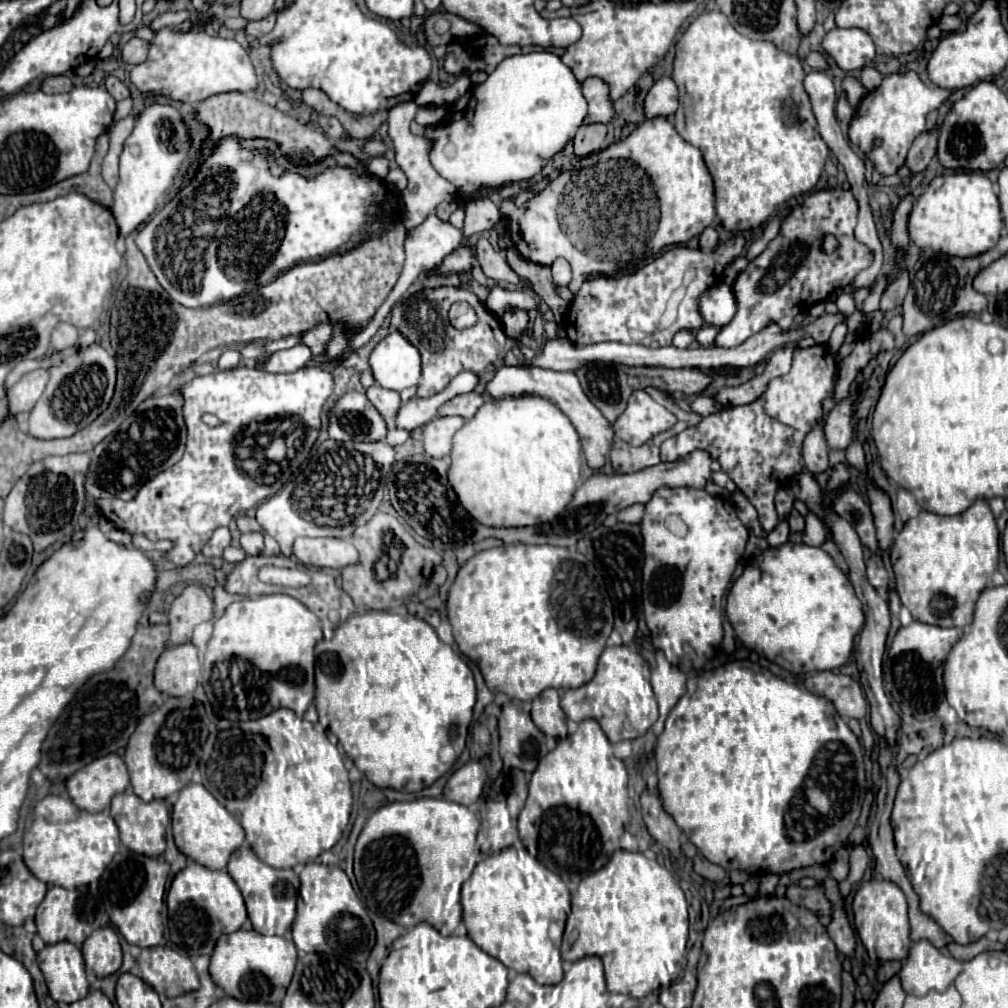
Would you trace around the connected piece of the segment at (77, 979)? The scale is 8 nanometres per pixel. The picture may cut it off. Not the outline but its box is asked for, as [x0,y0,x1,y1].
[38,941,88,1003]

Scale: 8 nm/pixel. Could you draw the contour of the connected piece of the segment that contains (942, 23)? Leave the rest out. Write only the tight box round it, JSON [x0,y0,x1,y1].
[938,15,962,33]

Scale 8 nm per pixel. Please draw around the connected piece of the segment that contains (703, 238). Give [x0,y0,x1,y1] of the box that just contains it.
[700,227,718,249]

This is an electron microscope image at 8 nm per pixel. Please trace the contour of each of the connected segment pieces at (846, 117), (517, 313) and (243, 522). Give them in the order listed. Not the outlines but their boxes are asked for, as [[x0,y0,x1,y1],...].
[[836,93,855,124],[500,309,528,337],[236,515,262,533]]

